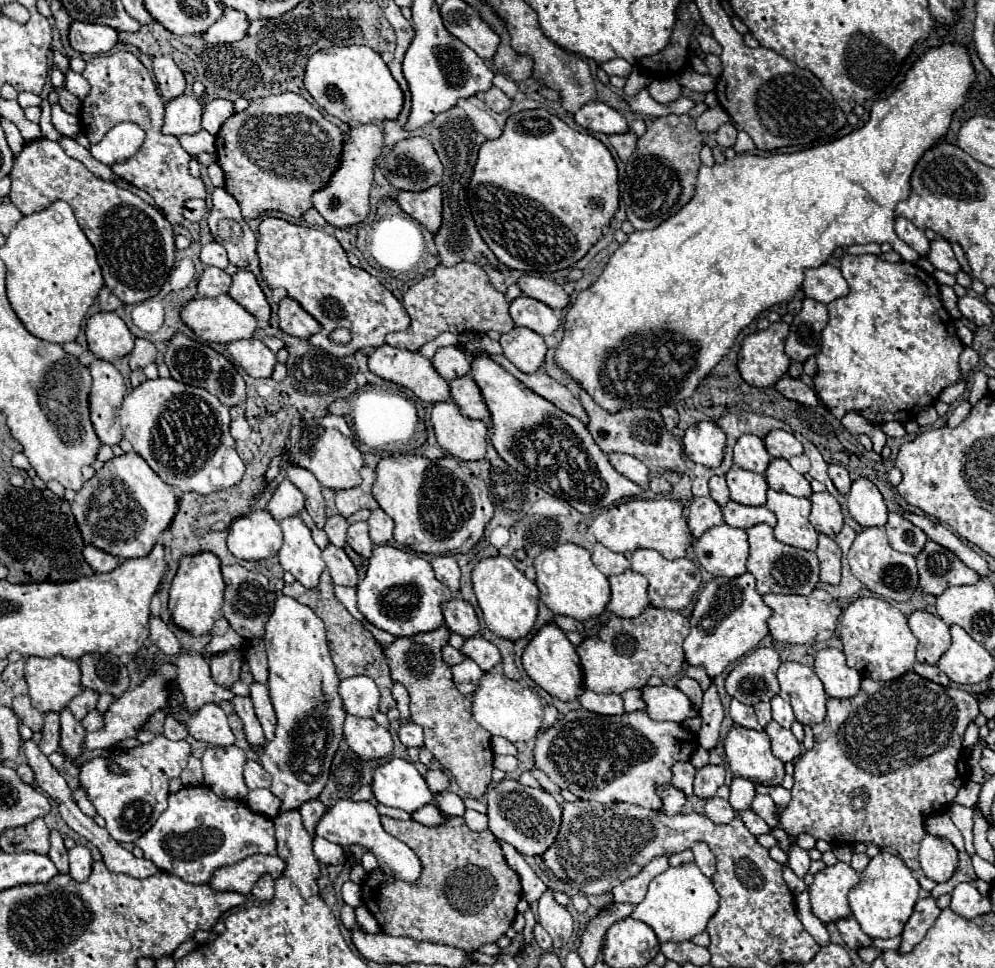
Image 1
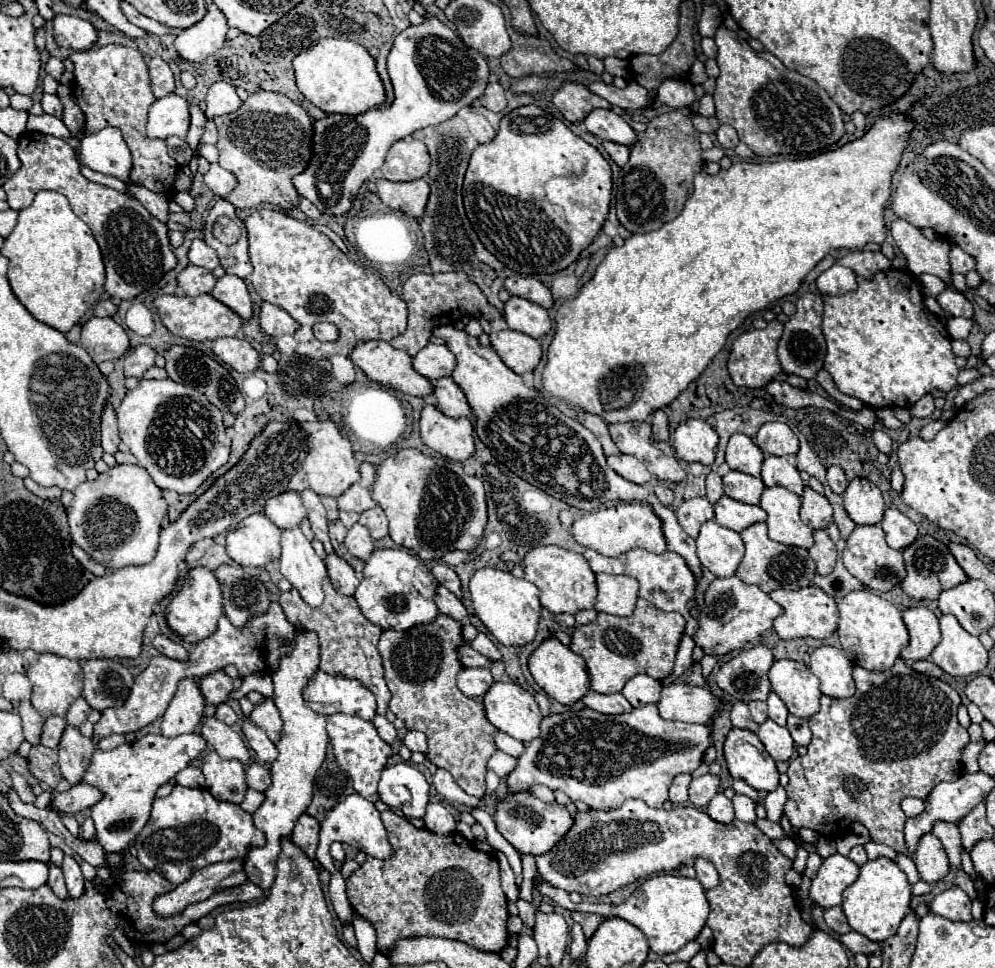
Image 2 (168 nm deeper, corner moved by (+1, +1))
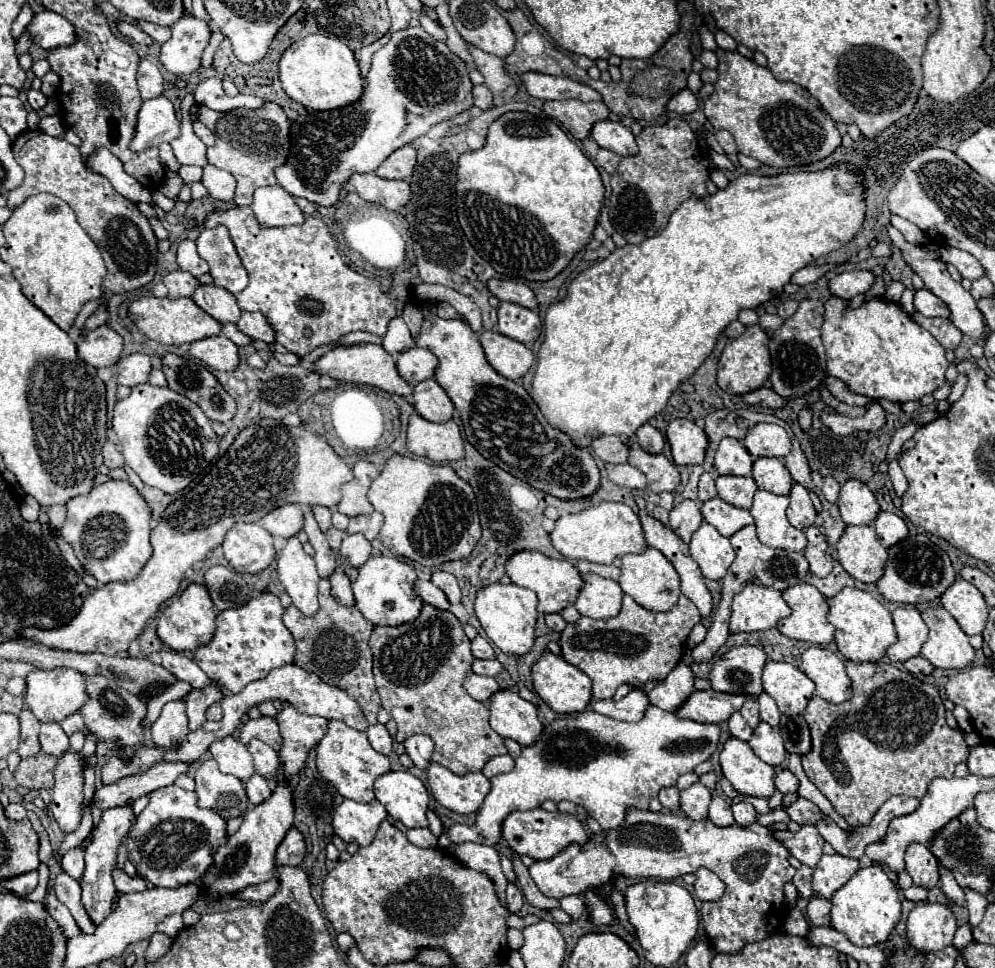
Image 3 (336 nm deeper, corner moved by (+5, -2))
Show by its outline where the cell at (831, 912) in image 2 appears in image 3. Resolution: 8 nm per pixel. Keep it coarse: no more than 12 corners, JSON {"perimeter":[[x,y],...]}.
{"perimeter":[[810,898],[808,918],[814,926],[830,926],[830,900]]}

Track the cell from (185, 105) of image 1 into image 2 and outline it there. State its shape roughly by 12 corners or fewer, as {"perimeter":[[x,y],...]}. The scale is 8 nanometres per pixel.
{"perimeter":[[174,93],[148,111],[148,137],[186,137],[188,103]]}

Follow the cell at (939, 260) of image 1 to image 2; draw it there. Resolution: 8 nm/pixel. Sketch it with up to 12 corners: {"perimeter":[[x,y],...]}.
{"perimeter":[[952,245],[952,273],[968,273],[976,267],[974,257]]}

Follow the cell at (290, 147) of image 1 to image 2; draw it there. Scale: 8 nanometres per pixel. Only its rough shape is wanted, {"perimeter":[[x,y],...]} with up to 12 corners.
{"perimeter":[[280,93],[214,117],[236,209],[292,209],[312,119]]}

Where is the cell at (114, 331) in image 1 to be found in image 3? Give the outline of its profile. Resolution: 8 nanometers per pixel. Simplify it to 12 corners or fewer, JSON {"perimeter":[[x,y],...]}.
{"perimeter":[[106,324],[84,330],[78,356],[94,368],[116,364],[122,336]]}

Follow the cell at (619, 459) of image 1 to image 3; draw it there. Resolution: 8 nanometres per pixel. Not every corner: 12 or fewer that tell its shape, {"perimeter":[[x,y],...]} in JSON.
{"perimeter":[[606,464],[614,484],[630,490],[648,486],[646,476],[630,464]]}

